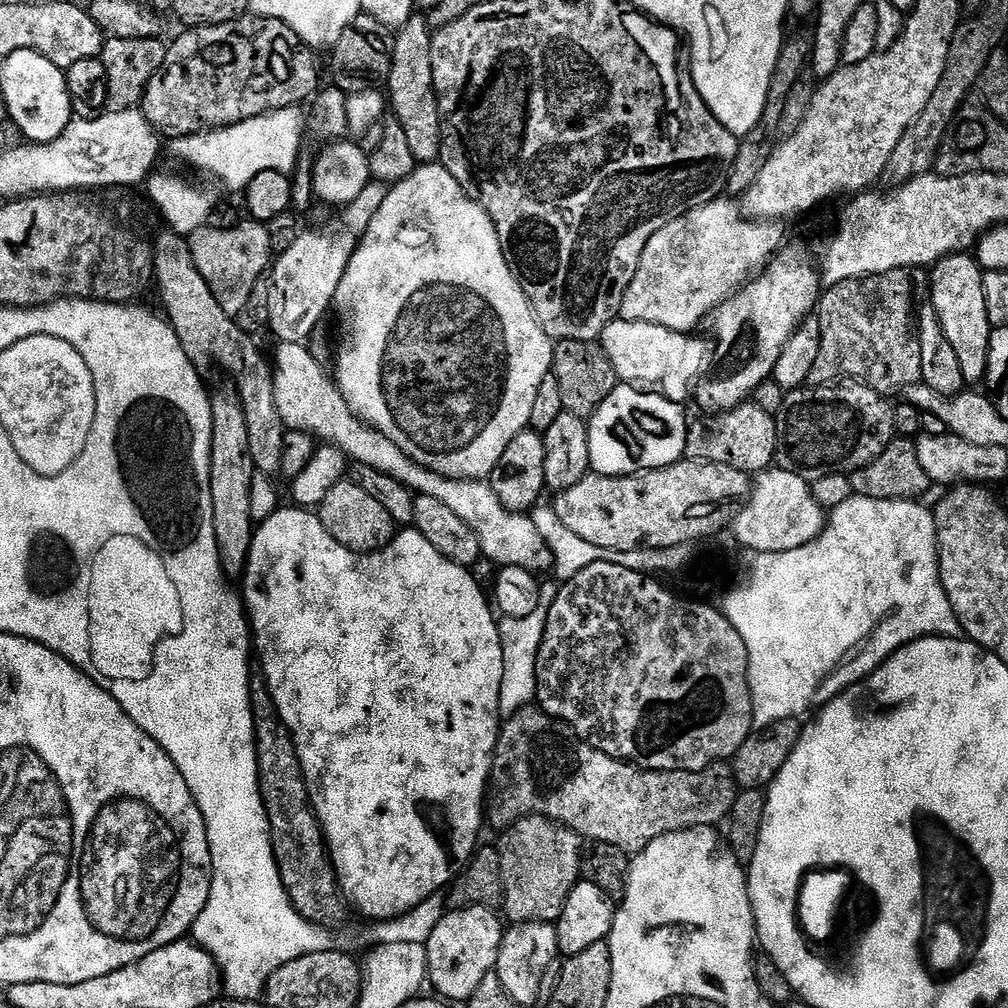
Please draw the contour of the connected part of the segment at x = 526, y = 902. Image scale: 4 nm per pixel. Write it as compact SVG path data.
M537 815L517 820L501 836L504 837L500 842L498 841L498 849L501 854L503 872L503 914L509 916L512 924L529 924L530 922L550 924L559 921L568 901L568 895L572 892L576 881L582 876L581 837L563 824Z

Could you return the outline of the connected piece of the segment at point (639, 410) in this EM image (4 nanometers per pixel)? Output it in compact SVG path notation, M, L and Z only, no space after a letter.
M621 386L614 390L608 398L597 405L595 412L586 421L588 430L588 466L595 475L598 476L630 476L634 472L645 472L646 470L654 470L655 468L668 468L671 464L679 464L682 457L685 455L688 447L688 430L690 420L684 417L683 407L679 403L668 400L664 396L659 396L656 393L639 395L631 386Z

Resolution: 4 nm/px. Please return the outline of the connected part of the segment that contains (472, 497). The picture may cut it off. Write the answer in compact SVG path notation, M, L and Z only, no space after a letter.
M449 481L438 495L444 504L450 506L470 526L481 542L481 553L486 560L488 558L498 562L499 567L518 566L533 572L540 572L547 564L547 568L549 567L549 547L536 530L531 517L525 513L512 512L502 506L489 481Z

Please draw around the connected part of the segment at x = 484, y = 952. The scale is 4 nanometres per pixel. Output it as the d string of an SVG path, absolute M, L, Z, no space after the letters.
M468 907L464 911L449 911L438 922L427 943L428 976L431 987L433 984L441 997L467 1002L495 969L502 939L502 927L496 916L495 911L486 908Z

